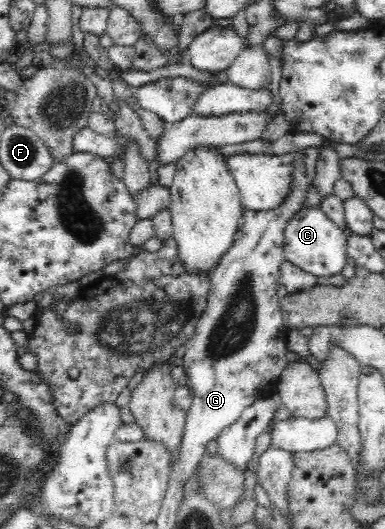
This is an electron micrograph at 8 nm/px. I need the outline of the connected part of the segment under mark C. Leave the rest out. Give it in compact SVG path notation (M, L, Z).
M306 206L291 216L284 226L283 256L285 261L318 278L339 279L344 265L348 262L347 235L333 223L319 206Z

